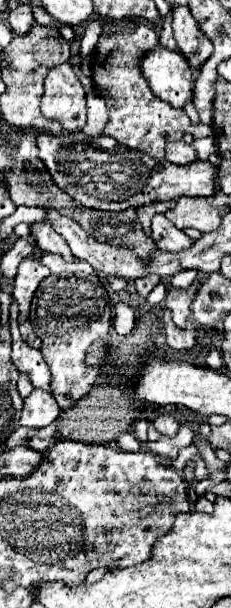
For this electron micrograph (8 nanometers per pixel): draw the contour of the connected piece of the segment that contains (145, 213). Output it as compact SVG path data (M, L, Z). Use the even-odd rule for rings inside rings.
M174 200L160 202L160 204L144 204L144 208L136 208L144 232L150 234L150 222L152 222L152 216L154 216L156 212L166 212L166 210L170 210L172 206L174 206Z

